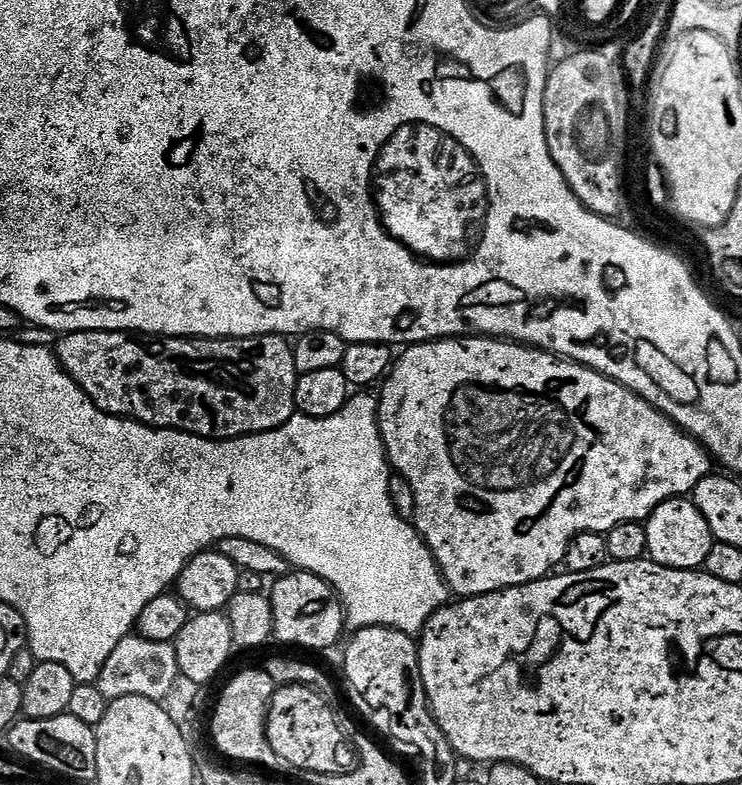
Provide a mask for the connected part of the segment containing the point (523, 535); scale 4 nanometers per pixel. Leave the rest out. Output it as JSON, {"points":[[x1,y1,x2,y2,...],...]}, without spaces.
{"points":[[462,336,459,338,449,338,447,340,430,340,427,344,413,344,405,347,404,352,399,353,398,359,393,363,391,372,388,373,383,381,382,387,378,392,378,415,380,417,380,433,384,439,384,449,388,452,389,465,398,473,402,479,408,483,408,488,412,491,412,504,416,507,416,520,414,527,424,539,425,544,432,552,432,557,436,560,441,574,444,576,444,582,453,593,457,592,457,597,467,598,470,596,485,596,491,592,501,592,514,586,529,584,535,580,543,580,545,576,551,573,552,568,559,563,564,562,564,556,567,554,568,547,575,536,582,535,584,532,597,532,607,534,612,528,616,528,622,523,634,523,636,521,647,521,648,515,654,511,662,502,687,497,698,486,702,478,706,478,714,468,714,461,708,455,699,440,689,436,683,428,678,427,673,420,663,416,650,402,643,400,638,394,634,394,626,386,590,370,586,366,576,364,572,360,565,360,562,356,555,356,553,352,544,352,541,348,530,348,527,344,518,344,511,340,502,340,491,336]]}

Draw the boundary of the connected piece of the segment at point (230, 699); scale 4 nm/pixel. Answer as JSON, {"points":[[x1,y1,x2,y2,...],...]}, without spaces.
{"points":[[260,666,238,673,225,686,212,716,212,740,222,755,244,764,261,764,264,768,277,767,281,763,268,741,268,707,277,687,275,680]]}

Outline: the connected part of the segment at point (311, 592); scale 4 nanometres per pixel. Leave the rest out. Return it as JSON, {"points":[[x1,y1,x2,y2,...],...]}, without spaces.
{"points":[[299,570,289,571,287,576,279,577,276,584,270,588,270,599,274,610,274,630,273,637,284,644,297,644,300,648,332,648,340,640,340,635,346,632,346,617,344,615,344,605,340,602,340,597,336,591,322,578,318,578,309,572]]}

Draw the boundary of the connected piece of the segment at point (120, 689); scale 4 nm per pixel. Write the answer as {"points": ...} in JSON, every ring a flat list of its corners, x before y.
{"points":[[133,634,123,639,110,654,96,685,109,702,130,695,162,702,179,677,177,652,173,643,156,642]]}

